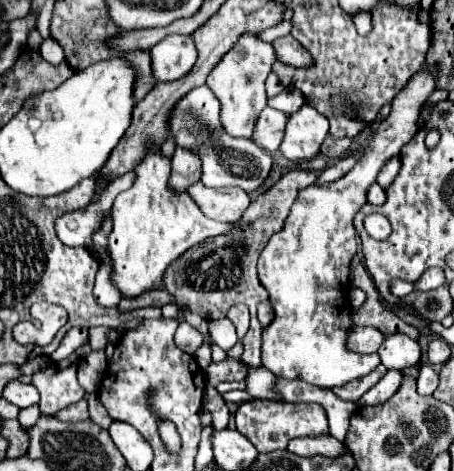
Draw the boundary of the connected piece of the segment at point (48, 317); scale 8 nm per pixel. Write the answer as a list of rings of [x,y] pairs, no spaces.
[[[38,302],[30,308],[30,318],[18,322],[12,328],[12,336],[22,345],[50,342],[67,320],[68,313],[64,308],[50,302]]]

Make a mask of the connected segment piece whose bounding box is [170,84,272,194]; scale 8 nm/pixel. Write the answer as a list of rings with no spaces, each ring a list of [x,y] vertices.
[[[206,84],[188,92],[174,108],[170,118],[170,134],[176,136],[178,146],[192,148],[202,158],[202,182],[210,188],[238,186],[252,194],[266,182],[272,170],[272,156],[266,154],[266,150],[258,148],[252,140],[230,138],[226,132],[222,132],[220,102]]]

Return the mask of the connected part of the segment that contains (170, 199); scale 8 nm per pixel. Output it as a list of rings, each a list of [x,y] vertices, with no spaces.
[[[152,142],[144,144],[144,158],[136,164],[134,174],[136,180],[132,188],[120,192],[112,206],[112,234],[108,236],[110,258],[114,264],[112,280],[116,288],[126,296],[138,296],[144,290],[158,288],[162,284],[162,276],[166,266],[176,260],[182,252],[192,248],[194,244],[204,242],[208,236],[220,236],[236,230],[236,222],[214,222],[202,216],[196,202],[190,194],[176,192],[168,186],[170,178],[170,158],[166,158],[160,146]]]

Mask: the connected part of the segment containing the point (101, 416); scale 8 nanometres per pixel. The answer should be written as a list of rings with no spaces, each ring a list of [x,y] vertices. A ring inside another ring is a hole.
[[[90,392],[90,394],[86,396],[86,400],[88,400],[88,406],[90,406],[90,418],[92,418],[96,424],[100,424],[102,428],[108,428],[112,420],[110,420],[106,408],[102,408],[98,394],[96,394],[96,392]]]

